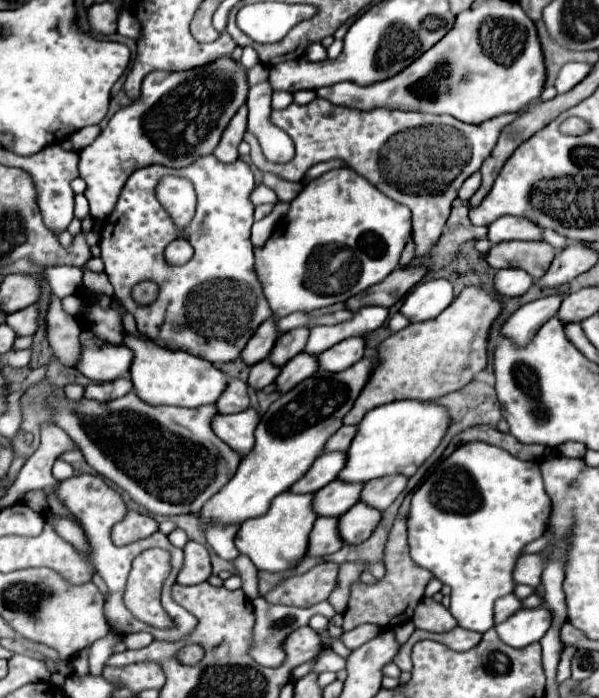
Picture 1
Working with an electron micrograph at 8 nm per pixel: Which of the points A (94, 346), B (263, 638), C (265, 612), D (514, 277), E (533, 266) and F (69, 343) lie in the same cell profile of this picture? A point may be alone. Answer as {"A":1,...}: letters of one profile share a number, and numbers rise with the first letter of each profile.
{"A":1,"B":2,"C":2,"D":3,"E":4,"F":5}

